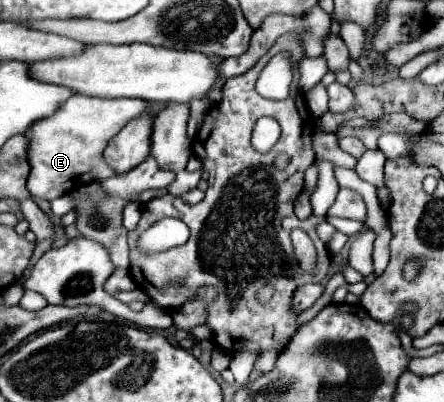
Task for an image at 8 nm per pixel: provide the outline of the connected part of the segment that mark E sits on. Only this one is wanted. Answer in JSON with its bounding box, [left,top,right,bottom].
[27,95,165,199]

